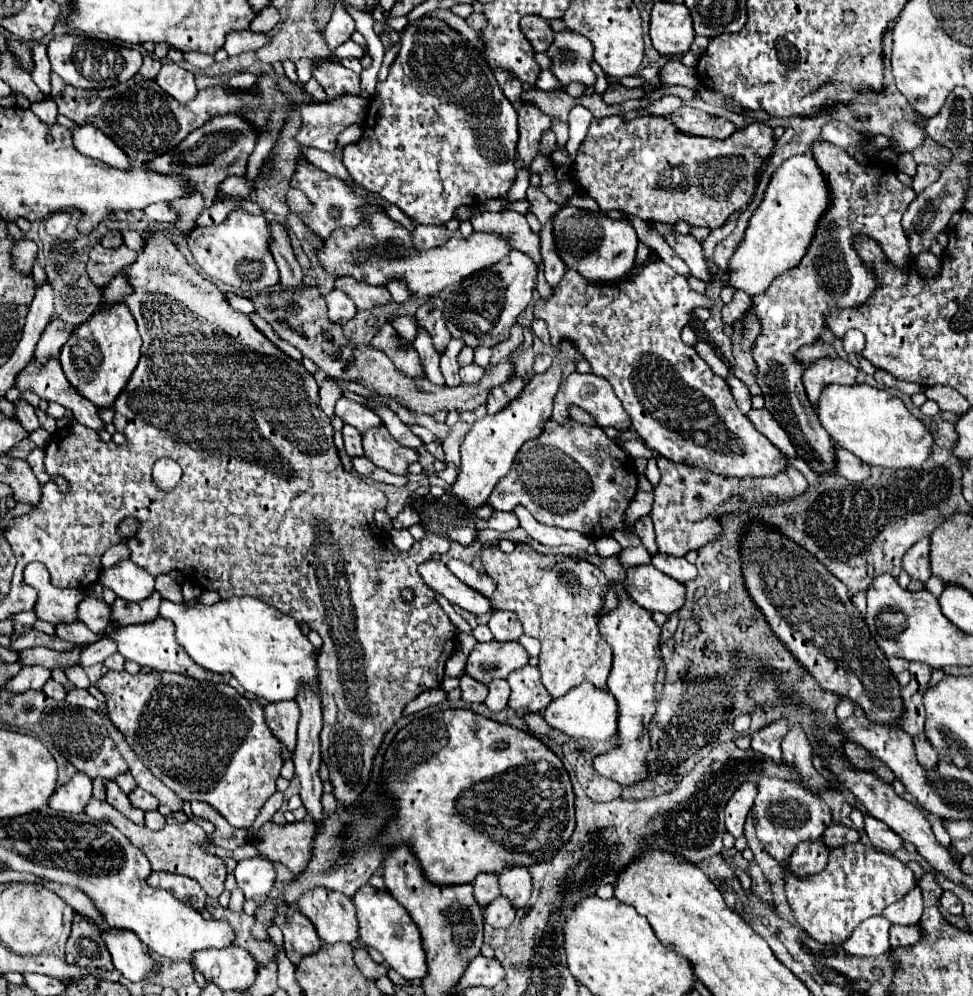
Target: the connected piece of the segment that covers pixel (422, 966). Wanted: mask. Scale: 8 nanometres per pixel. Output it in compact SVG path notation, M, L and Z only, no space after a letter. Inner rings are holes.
M366 884L354 894L354 906L356 906L356 916L360 922L360 938L366 946L376 948L386 964L396 970L400 976L414 980L414 978L424 978L426 976L426 956L420 946L420 934L418 928L414 926L410 914L388 894L382 890L376 890L374 886Z

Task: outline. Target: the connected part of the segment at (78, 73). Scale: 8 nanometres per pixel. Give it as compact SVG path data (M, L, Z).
M68 34L50 40L48 58L52 64L52 72L56 72L66 84L84 90L102 90L122 84L132 76L136 76L142 66L142 54L134 48L124 48L98 38L82 38Z

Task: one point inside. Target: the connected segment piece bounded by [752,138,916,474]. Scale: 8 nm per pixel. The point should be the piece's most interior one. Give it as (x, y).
(867, 199)

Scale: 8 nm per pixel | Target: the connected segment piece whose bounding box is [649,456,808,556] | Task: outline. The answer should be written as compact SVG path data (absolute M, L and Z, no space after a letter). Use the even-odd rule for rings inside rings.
M658 458L658 468L662 474L660 484L654 488L654 504L649 516L654 522L656 544L660 554L670 556L684 556L690 550L702 548L702 544L714 540L720 534L720 526L714 518L736 512L748 510L754 504L764 504L768 500L786 500L794 494L802 494L808 482L796 468L786 468L782 474L772 478L752 478L752 480L738 480L738 478L722 478L718 474L698 470L694 466L676 464L666 458Z

